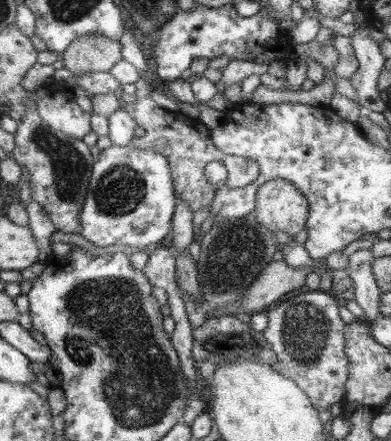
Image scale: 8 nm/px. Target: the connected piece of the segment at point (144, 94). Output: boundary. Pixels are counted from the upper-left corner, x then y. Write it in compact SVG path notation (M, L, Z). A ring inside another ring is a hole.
M128 29L119 37L121 60L133 67L137 77L134 81L133 97L123 100L123 110L134 120L138 127L144 129L144 134L131 140L131 146L136 149L148 149L154 153L159 153L166 158L169 172L171 175L173 194L176 202L181 199L185 205L191 209L192 213L211 204L214 199L214 187L206 181L202 174L204 166L209 161L218 161L224 165L227 171L226 185L230 189L244 187L252 183L258 175L259 169L253 160L238 156L229 156L218 151L212 145L207 132L203 131L199 126L199 121L191 117L183 115L180 111L169 112L160 108L151 98L150 86L151 80L144 76L146 71L146 60L140 50L140 44L136 43L132 35L128 33Z

